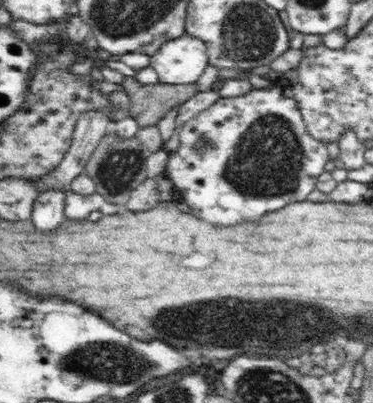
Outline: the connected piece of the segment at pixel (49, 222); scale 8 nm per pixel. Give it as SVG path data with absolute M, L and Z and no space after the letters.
M45 190L38 193L30 220L40 231L53 231L65 219L64 207L67 191Z

